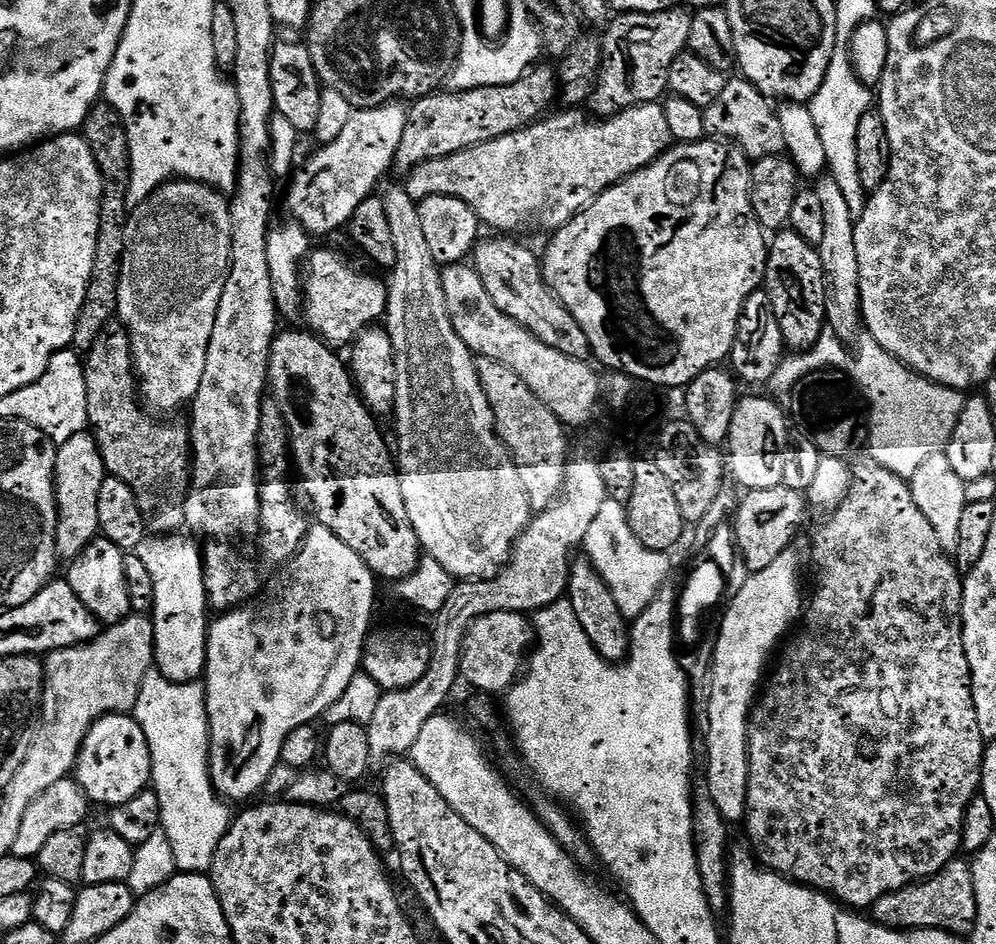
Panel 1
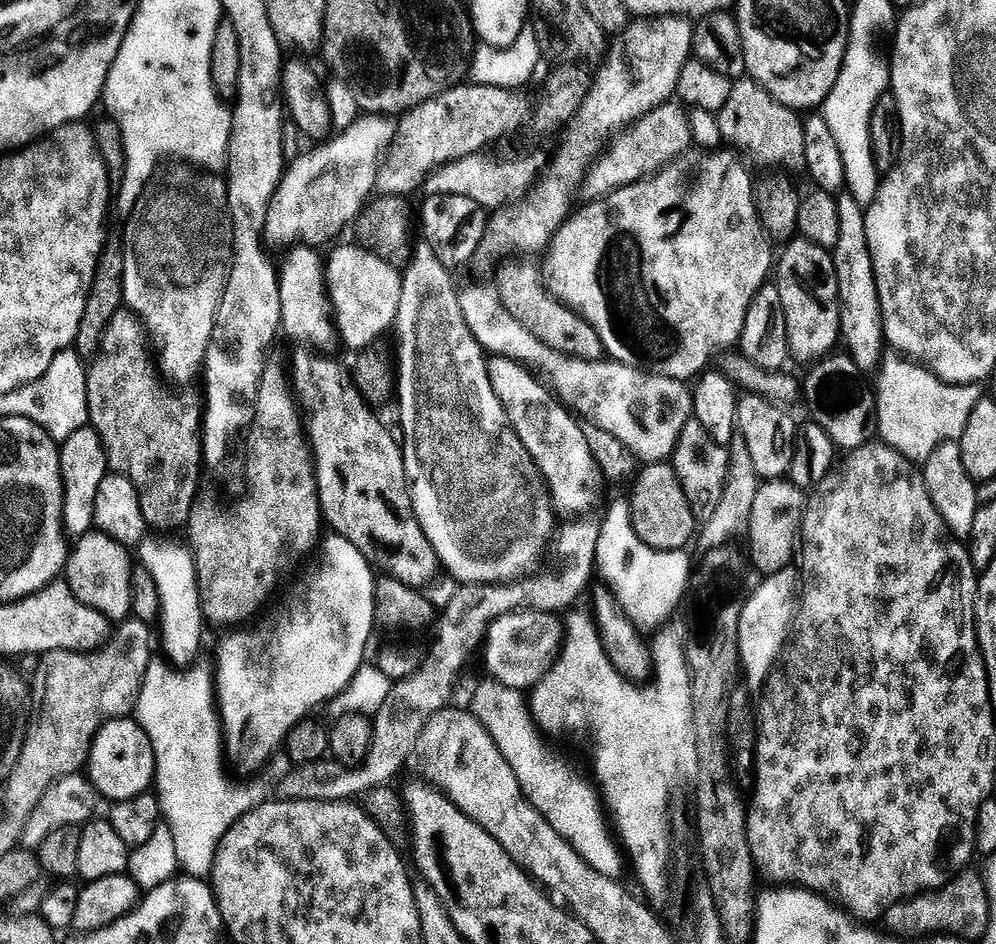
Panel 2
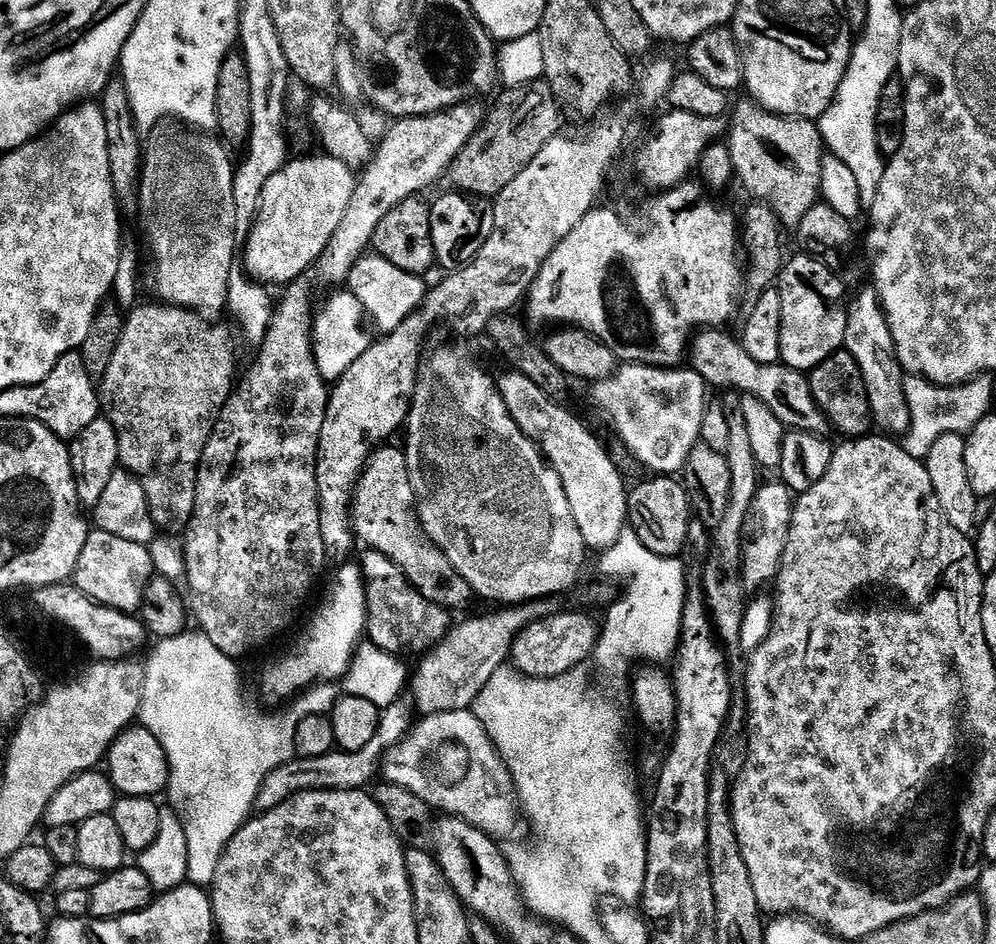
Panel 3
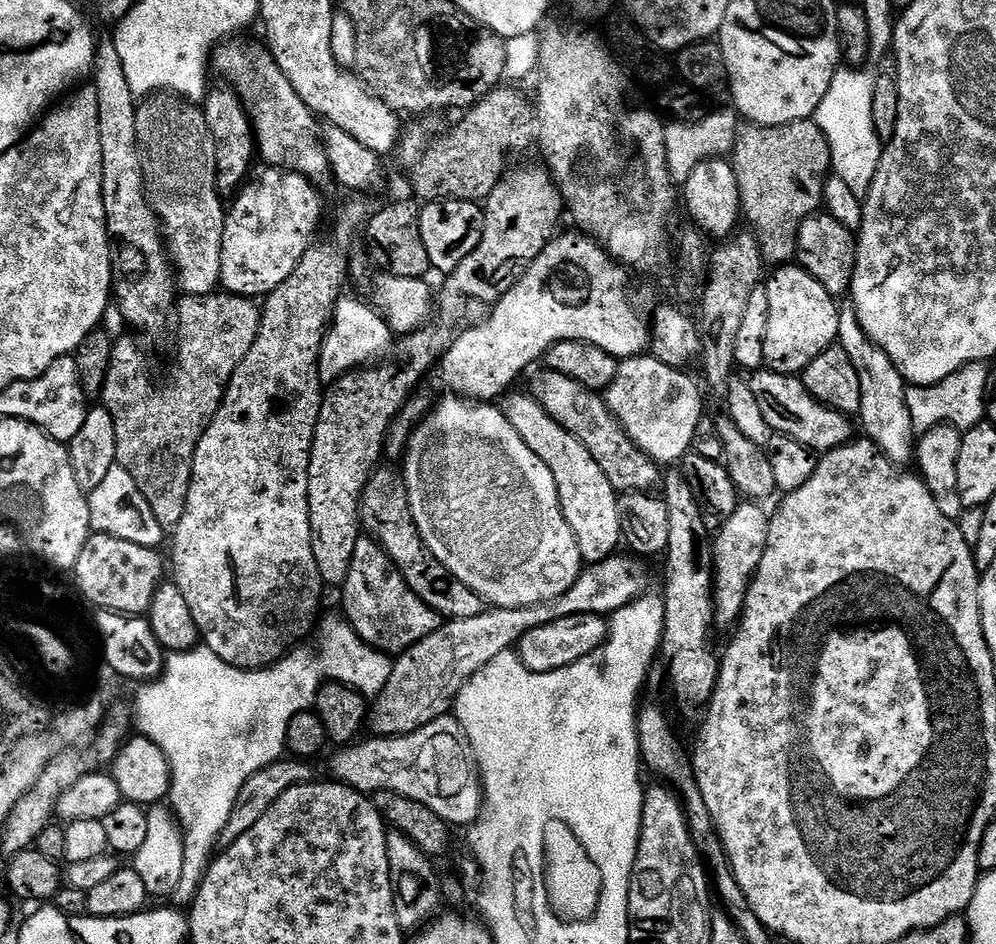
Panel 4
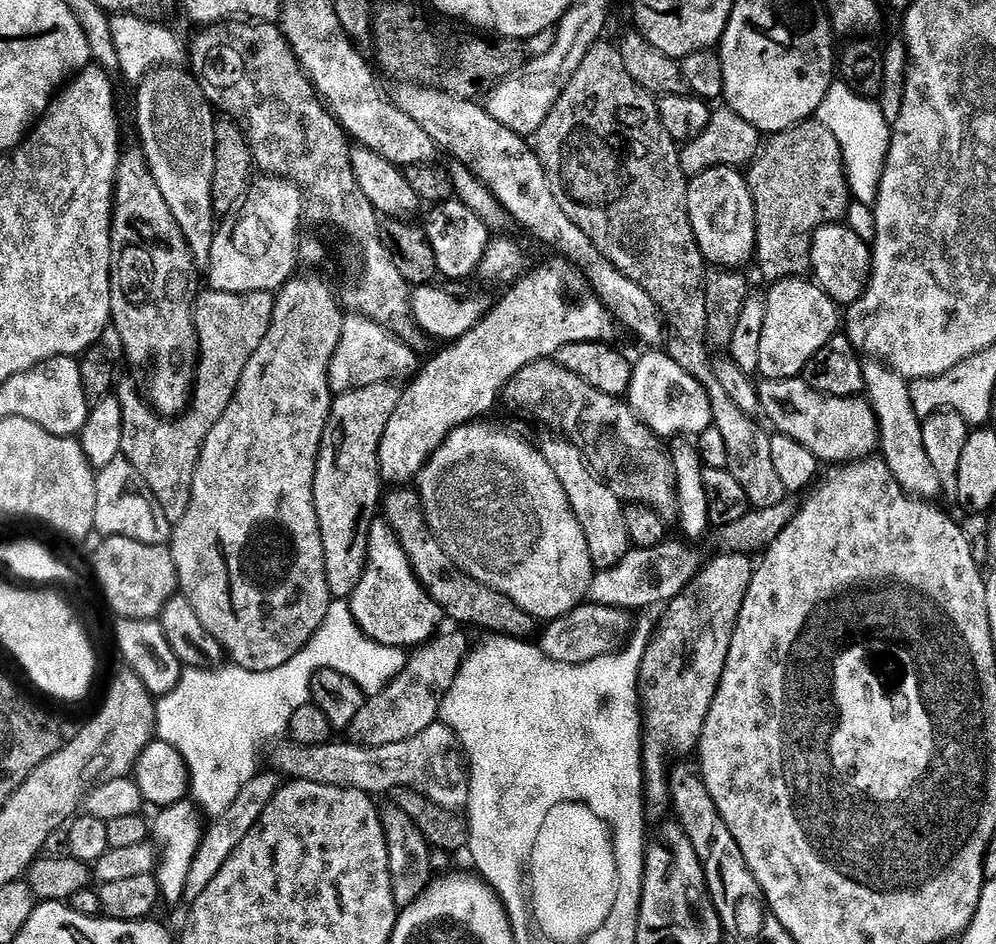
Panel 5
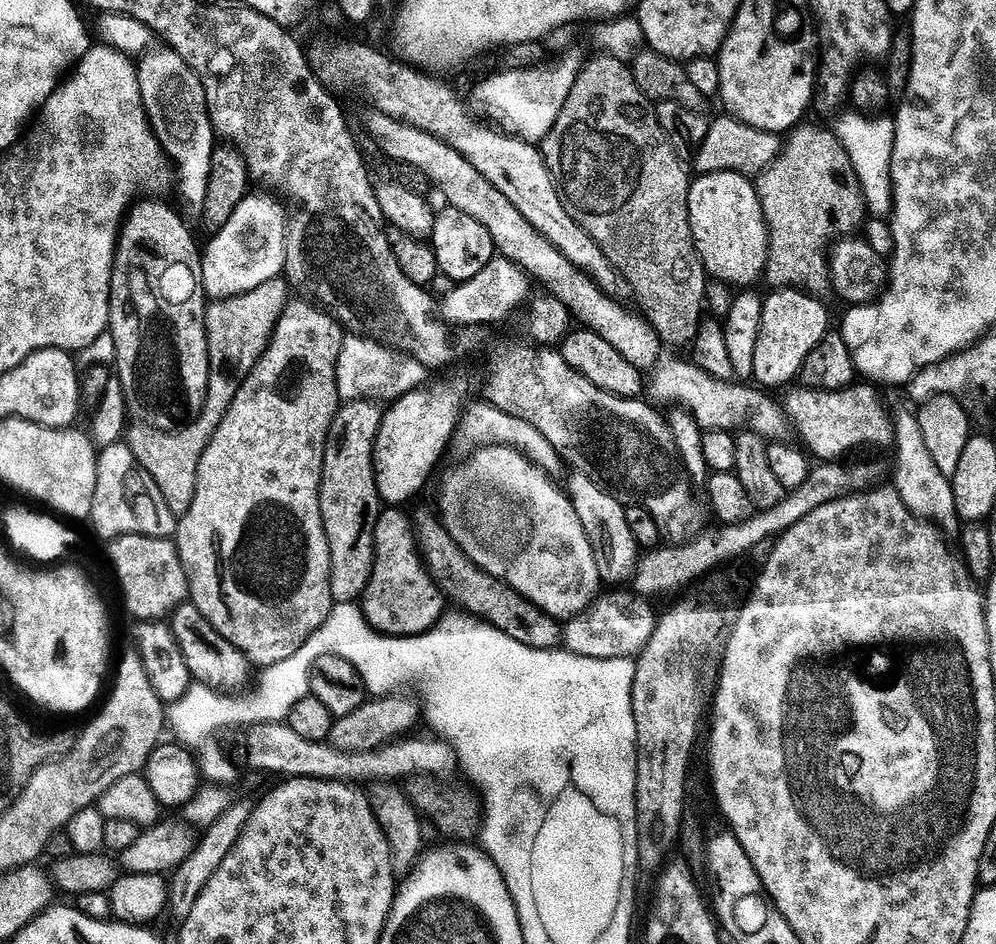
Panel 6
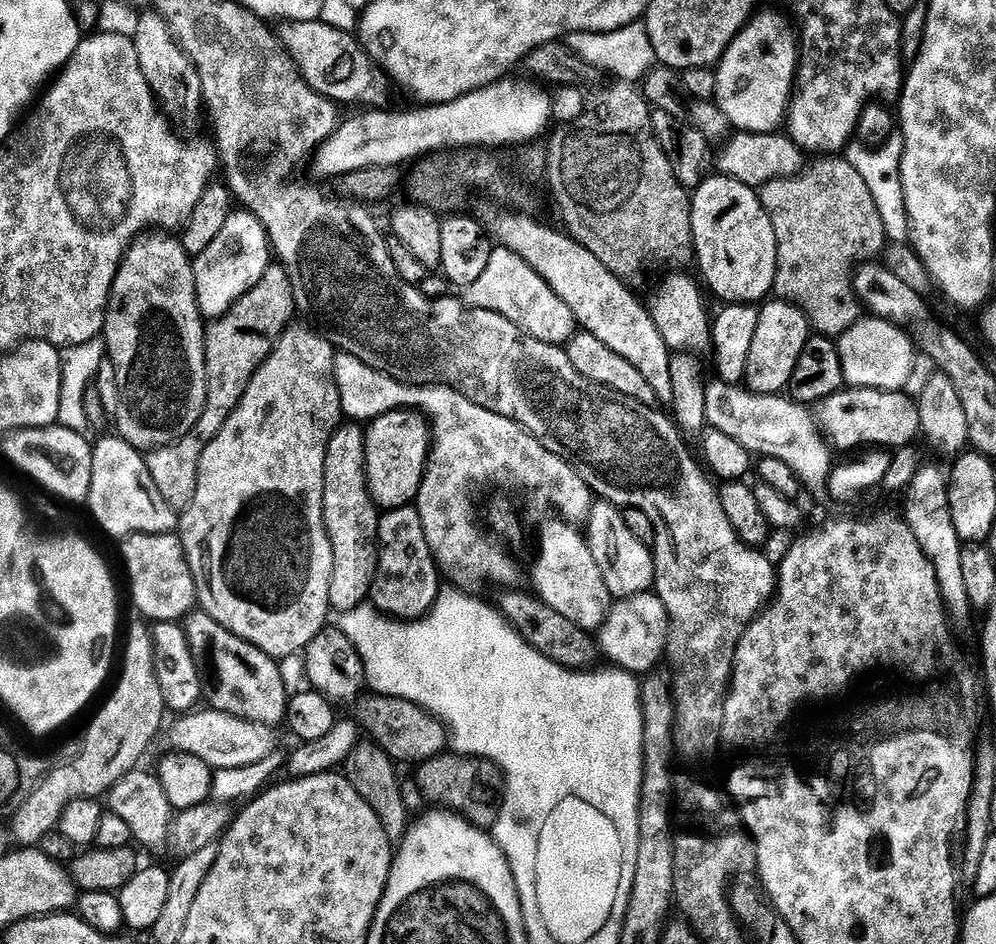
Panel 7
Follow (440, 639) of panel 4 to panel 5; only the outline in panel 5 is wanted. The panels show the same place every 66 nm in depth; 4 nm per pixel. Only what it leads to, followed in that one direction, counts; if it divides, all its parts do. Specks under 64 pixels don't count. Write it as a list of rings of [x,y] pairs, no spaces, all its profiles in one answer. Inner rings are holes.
[[[665,542],[653,548],[633,547],[612,568],[601,568],[595,573],[588,587],[587,599],[593,604],[616,607],[652,608],[655,604],[667,605],[687,584],[691,585],[701,569],[702,560],[691,552],[687,543]],[[444,636],[438,639],[425,643],[416,652],[417,656],[413,660],[411,657],[404,669],[382,691],[365,699],[362,710],[358,710],[346,726],[347,739],[351,743],[367,748],[390,746],[394,742],[406,742],[437,723],[442,693],[460,671],[466,654],[462,637]]]

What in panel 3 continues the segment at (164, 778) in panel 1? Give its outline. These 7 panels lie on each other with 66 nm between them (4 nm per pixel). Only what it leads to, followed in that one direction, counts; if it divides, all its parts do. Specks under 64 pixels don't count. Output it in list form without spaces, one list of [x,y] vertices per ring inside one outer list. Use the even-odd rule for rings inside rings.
[[[181,631],[179,636],[159,641],[148,656],[148,669],[144,684],[139,689],[138,720],[156,739],[168,761],[166,797],[184,828],[187,852],[187,883],[192,886],[211,885],[216,866],[224,847],[246,822],[243,808],[251,809],[256,792],[264,778],[283,764],[286,756],[280,753],[284,736],[280,733],[280,720],[276,716],[263,716],[244,701],[240,689],[240,676],[233,661],[219,652],[208,639],[195,631]]]

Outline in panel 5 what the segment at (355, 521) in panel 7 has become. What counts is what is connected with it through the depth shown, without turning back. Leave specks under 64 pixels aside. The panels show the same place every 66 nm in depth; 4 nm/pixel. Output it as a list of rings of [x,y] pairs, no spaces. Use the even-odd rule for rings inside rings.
[[[395,383],[364,384],[333,399],[314,474],[314,506],[322,534],[326,582],[333,598],[347,601],[367,566],[367,540],[382,504],[378,446],[401,389]]]

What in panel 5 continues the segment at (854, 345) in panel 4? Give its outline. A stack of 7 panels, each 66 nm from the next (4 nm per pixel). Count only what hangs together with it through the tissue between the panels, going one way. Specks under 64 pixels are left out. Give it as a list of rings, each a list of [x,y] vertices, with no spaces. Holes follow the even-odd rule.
[[[887,366],[864,368],[866,396],[876,410],[880,422],[880,444],[882,458],[888,464],[890,474],[898,486],[907,494],[921,502],[932,502],[941,495],[938,474],[935,472],[922,442],[922,420],[916,415],[911,404],[909,381]],[[884,448],[884,452],[883,452]]]

